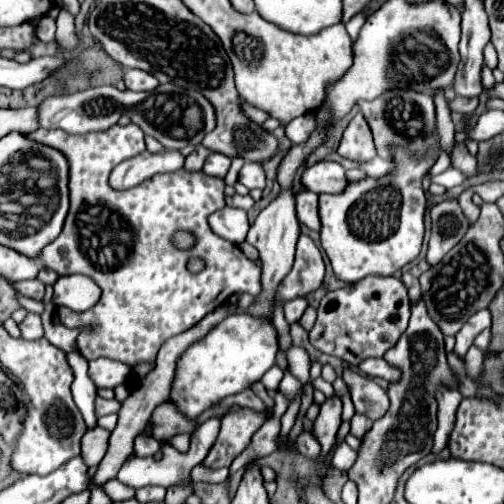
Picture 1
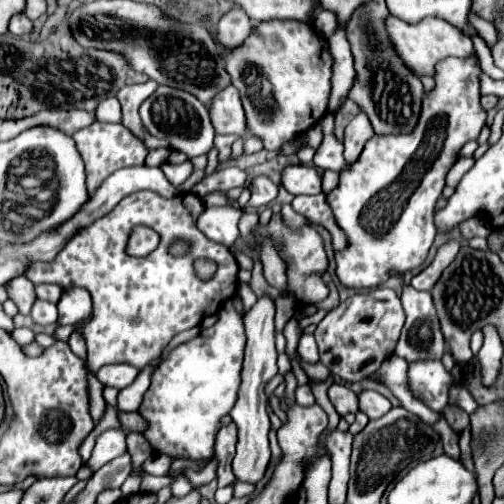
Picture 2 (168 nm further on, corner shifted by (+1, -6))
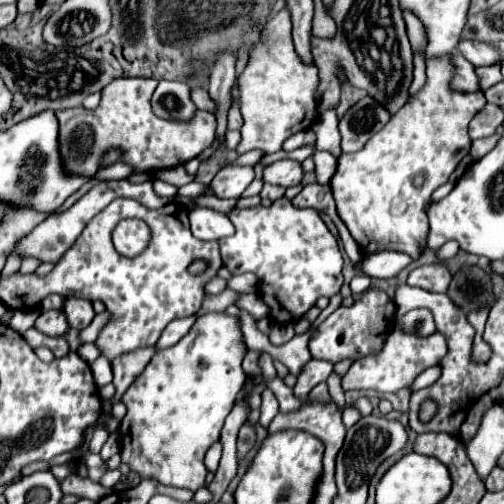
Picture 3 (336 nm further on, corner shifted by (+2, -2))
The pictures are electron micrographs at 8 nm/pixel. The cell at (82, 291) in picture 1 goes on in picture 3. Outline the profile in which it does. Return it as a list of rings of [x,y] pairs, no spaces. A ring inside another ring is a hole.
[[[66,298],[64,314],[66,314],[68,324],[72,328],[82,330],[82,328],[86,328],[92,322],[96,312],[92,310],[92,302],[90,300],[84,300],[84,298]]]

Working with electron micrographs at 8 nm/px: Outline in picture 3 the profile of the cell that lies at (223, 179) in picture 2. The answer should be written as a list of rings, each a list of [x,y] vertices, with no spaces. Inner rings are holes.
[[[226,166],[210,182],[212,194],[216,198],[240,198],[248,184],[254,180],[252,166]]]

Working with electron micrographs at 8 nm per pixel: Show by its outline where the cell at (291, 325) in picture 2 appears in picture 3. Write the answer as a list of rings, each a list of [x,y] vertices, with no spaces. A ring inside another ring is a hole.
[[[324,360],[324,362],[308,362],[308,364],[304,366],[302,374],[298,376],[296,386],[292,388],[292,392],[296,394],[296,398],[300,398],[300,400],[304,402],[304,400],[308,398],[310,390],[312,390],[316,384],[324,382],[324,380],[330,376],[332,368],[334,368],[334,364],[328,364],[328,360]]]

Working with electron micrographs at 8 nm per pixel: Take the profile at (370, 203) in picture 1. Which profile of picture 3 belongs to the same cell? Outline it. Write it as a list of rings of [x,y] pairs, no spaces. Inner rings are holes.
[[[450,56],[426,62],[426,74],[428,80],[424,88],[400,112],[396,112],[390,118],[390,122],[366,142],[362,150],[340,156],[336,174],[330,180],[338,214],[352,232],[354,240],[360,244],[364,254],[396,250],[406,252],[416,260],[422,254],[422,248],[426,246],[426,234],[428,234],[428,218],[424,206],[430,200],[432,192],[448,182],[458,162],[470,152],[472,140],[468,136],[468,124],[472,116],[486,104],[484,94],[482,92],[460,94],[450,90],[450,80],[454,76]]]

